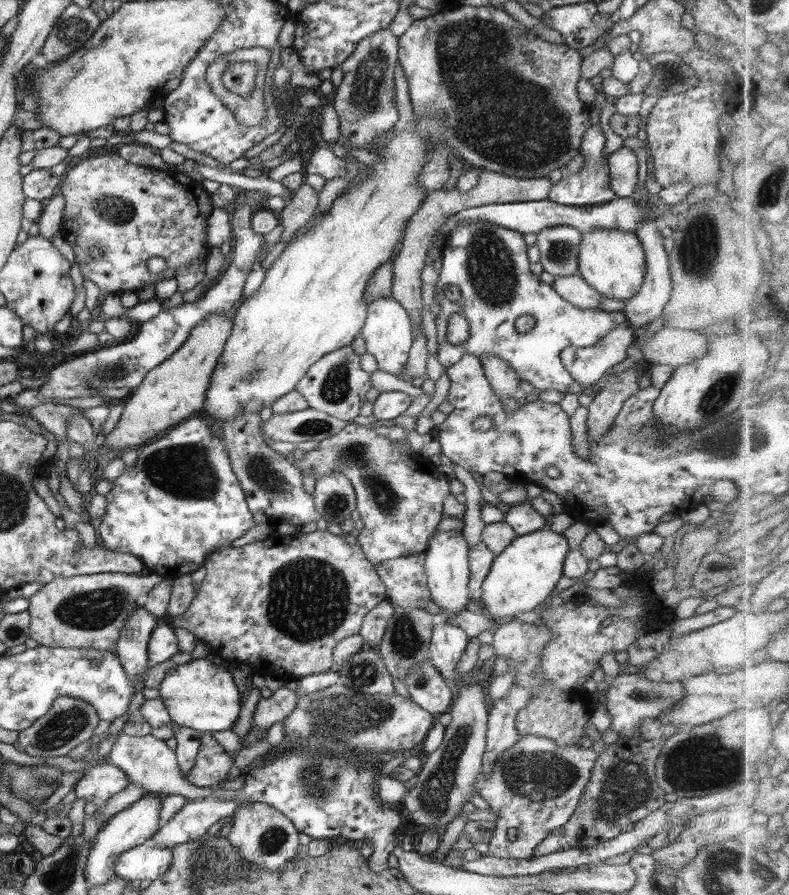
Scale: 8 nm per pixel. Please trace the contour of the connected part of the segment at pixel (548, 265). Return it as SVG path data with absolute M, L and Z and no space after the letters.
M572 226L546 227L536 233L543 270L555 277L578 273L578 253L582 233Z

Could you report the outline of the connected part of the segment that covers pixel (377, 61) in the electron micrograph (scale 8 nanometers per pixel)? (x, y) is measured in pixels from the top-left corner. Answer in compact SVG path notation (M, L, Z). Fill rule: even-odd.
M390 28L362 38L357 50L342 64L344 79L328 100L340 117L340 138L347 148L368 148L376 136L395 129L399 110L395 104L395 73L399 56L399 38Z

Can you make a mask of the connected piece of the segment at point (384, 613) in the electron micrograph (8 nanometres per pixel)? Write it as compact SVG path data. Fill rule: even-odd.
M385 598L366 614L362 627L357 633L364 640L365 648L375 649L382 643L387 625L394 613L394 605Z

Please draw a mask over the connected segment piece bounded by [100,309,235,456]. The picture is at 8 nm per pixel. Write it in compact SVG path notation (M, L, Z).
M235 309L226 313L210 313L210 316L190 331L188 340L174 354L160 366L150 370L125 399L119 422L111 432L100 439L101 445L107 444L112 452L120 456L124 450L142 446L182 423L192 414L201 413L206 402L204 394L212 382L212 372L224 352L225 342L234 326L234 313Z

